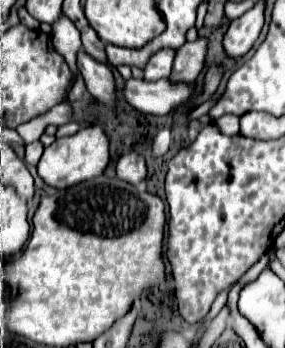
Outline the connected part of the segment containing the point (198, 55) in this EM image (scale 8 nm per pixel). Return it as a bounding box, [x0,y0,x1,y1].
[170,38,207,82]

